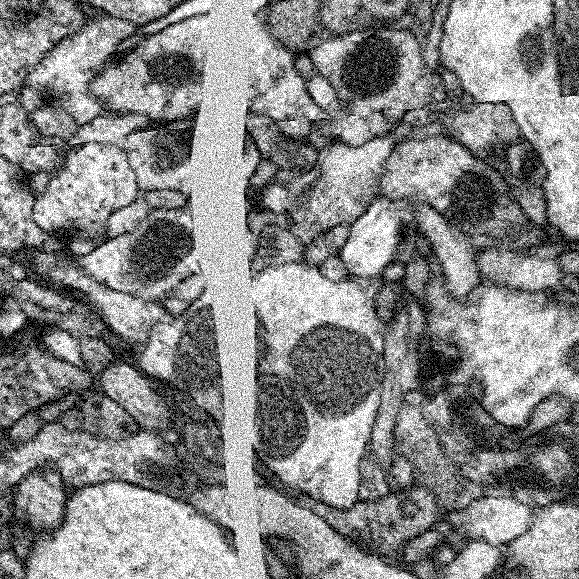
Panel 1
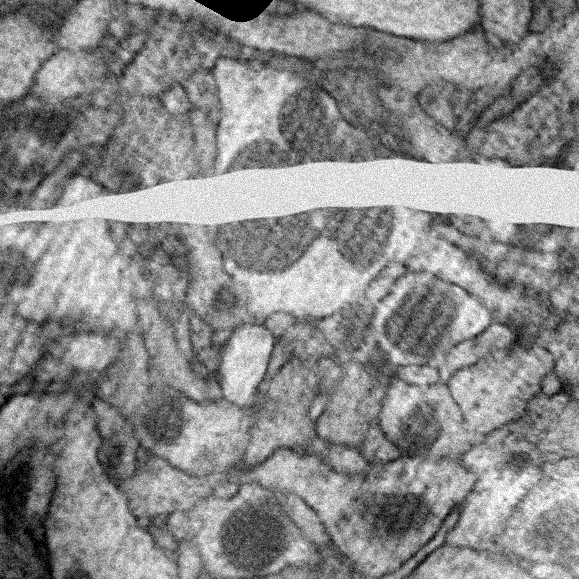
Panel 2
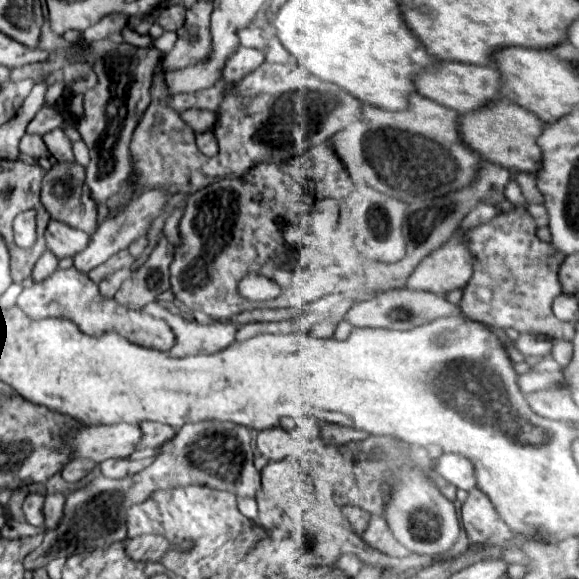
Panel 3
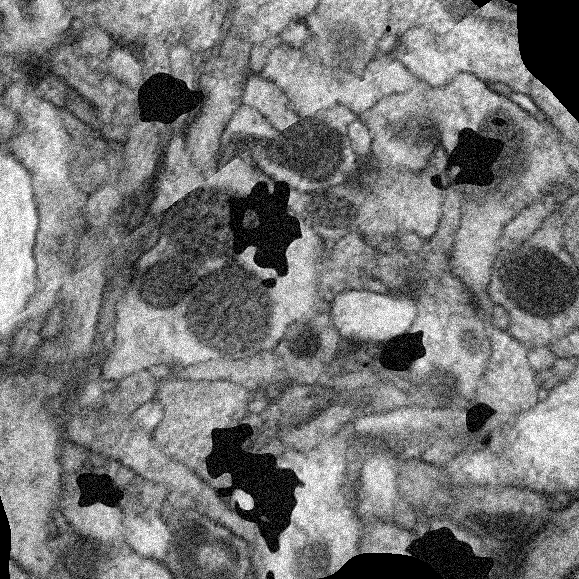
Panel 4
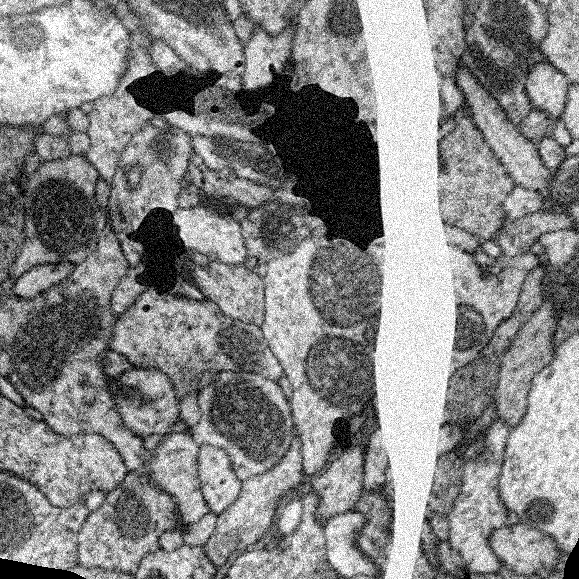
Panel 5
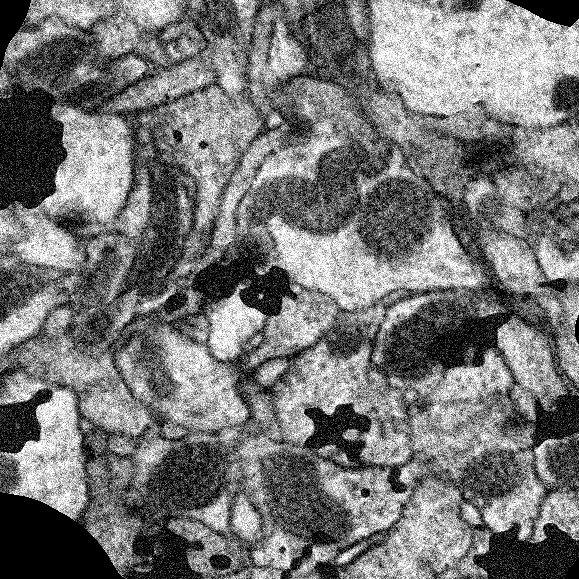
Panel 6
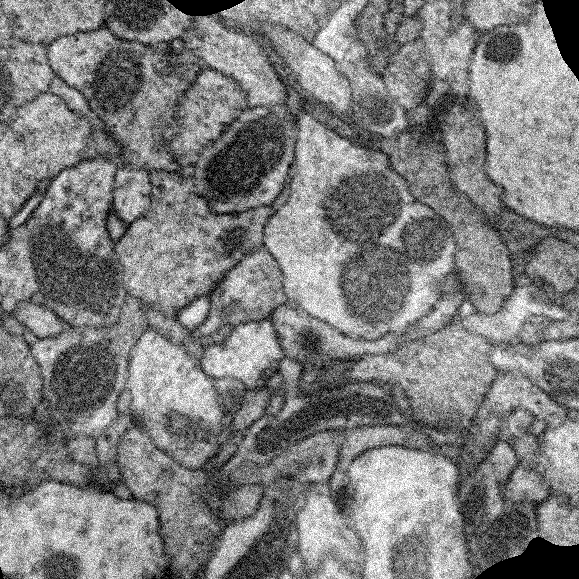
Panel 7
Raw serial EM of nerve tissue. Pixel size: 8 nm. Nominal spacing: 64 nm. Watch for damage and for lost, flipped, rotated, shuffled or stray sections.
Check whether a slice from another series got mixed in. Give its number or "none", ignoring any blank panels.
3

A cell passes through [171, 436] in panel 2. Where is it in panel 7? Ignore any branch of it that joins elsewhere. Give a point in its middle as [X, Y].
[175, 404]

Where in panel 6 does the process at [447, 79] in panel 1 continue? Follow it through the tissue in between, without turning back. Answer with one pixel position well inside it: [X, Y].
[113, 530]

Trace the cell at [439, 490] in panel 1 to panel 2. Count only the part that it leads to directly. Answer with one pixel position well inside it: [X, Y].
[172, 140]

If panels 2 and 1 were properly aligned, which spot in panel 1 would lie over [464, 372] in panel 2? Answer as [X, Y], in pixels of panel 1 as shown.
[121, 203]

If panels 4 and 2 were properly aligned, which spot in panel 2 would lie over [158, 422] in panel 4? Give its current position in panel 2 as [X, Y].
[166, 106]

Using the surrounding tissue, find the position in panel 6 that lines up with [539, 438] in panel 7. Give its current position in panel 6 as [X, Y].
[154, 33]

